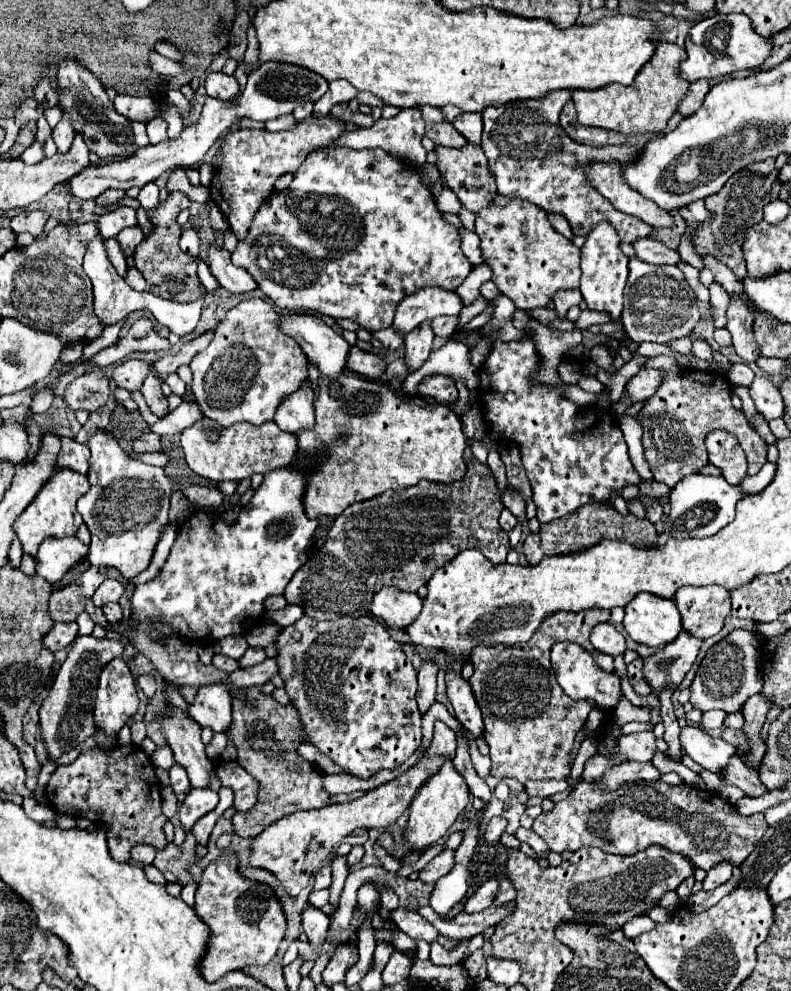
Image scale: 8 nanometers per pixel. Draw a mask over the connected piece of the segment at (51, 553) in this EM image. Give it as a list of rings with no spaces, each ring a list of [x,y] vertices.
[[[77,537],[65,539],[45,539],[37,553],[37,575],[45,577],[49,583],[57,583],[71,565],[81,561],[87,555],[89,547],[83,545]]]

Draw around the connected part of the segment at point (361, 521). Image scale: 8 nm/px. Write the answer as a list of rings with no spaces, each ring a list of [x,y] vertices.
[[[477,459],[469,463],[465,479],[451,485],[423,479],[421,483],[407,487],[405,491],[385,491],[369,501],[353,503],[335,519],[325,545],[309,557],[309,561],[305,563],[305,567],[301,567],[301,571],[297,571],[297,575],[293,575],[283,595],[287,603],[299,605],[305,615],[313,619],[357,619],[369,613],[369,603],[381,587],[391,585],[403,591],[419,591],[423,585],[427,585],[431,575],[439,567],[449,563],[459,551],[475,547],[489,561],[505,563],[511,545],[507,531],[501,531],[499,527],[499,515],[503,509],[505,507],[501,503],[493,471]]]

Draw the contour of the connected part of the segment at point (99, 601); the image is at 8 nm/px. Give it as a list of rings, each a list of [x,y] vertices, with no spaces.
[[[107,579],[105,583],[101,583],[101,587],[97,587],[95,595],[93,595],[93,603],[97,607],[109,603],[109,601],[119,601],[123,595],[123,583],[121,579]]]

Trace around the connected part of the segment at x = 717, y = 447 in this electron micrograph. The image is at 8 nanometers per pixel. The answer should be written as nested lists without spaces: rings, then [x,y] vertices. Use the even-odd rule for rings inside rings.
[[[713,431],[709,433],[709,437],[705,437],[705,445],[709,463],[717,465],[723,471],[727,483],[741,483],[741,479],[747,475],[747,461],[737,439],[733,439],[733,435],[725,431]]]

